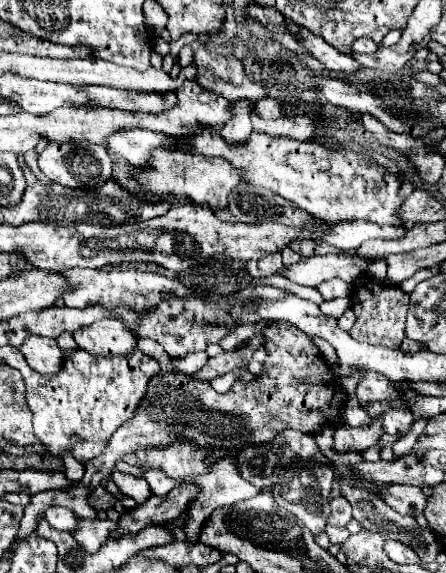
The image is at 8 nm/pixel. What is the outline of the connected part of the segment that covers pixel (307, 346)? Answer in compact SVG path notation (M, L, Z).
M274 322L262 332L262 336L264 348L270 352L264 362L264 370L252 382L234 382L226 394L218 394L206 380L192 380L184 372L176 370L170 356L154 340L138 340L138 350L152 356L160 364L162 374L152 376L136 416L132 416L132 420L124 422L112 434L106 452L85 464L85 474L79 484L64 492L46 490L32 496L30 504L24 508L18 536L30 536L48 506L68 506L80 518L96 518L96 510L90 506L92 489L110 476L111 469L122 454L134 452L140 446L164 446L168 440L176 440L176 436L180 436L180 440L196 440L200 446L226 450L236 448L236 444L268 444L284 428L306 434L316 434L324 426L336 428L342 422L346 392L342 390L330 366L322 360L322 354L312 338L288 322Z

